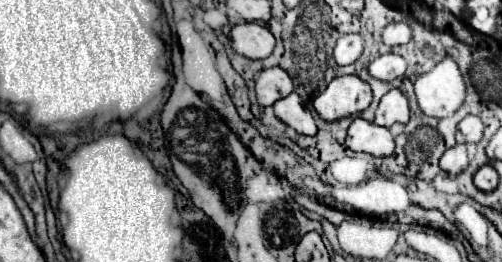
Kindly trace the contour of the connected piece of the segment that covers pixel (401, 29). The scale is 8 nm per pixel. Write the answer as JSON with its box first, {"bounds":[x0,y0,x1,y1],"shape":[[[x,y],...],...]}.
{"bounds":[381,22,411,48],"shape":[[[393,22],[389,24],[383,34],[381,34],[383,42],[391,48],[395,46],[401,46],[401,44],[407,44],[411,40],[411,28],[405,24],[405,22]]]}

